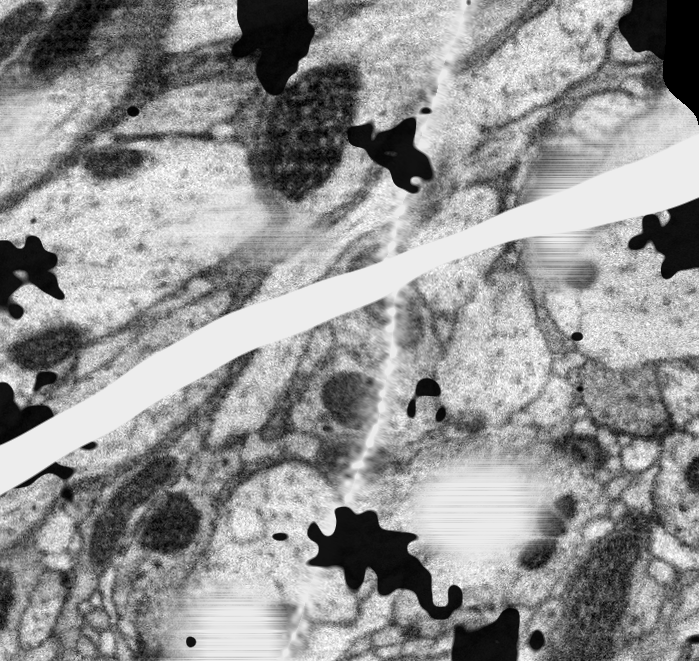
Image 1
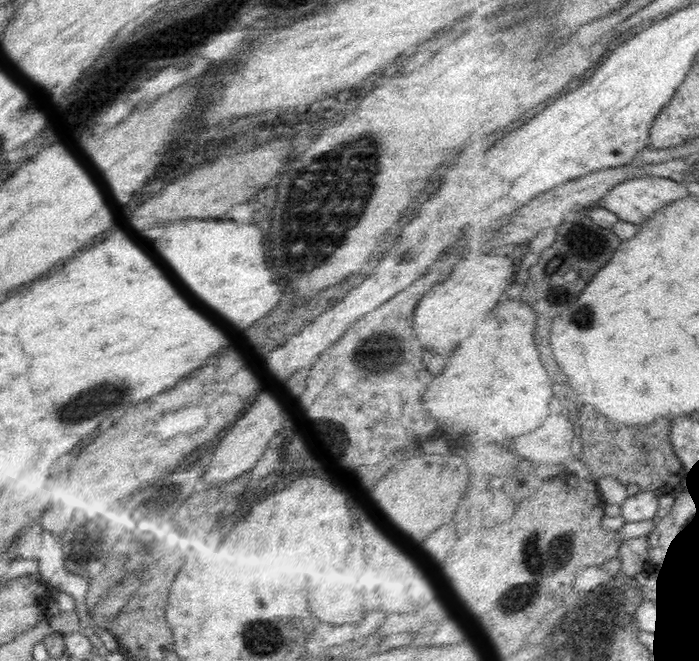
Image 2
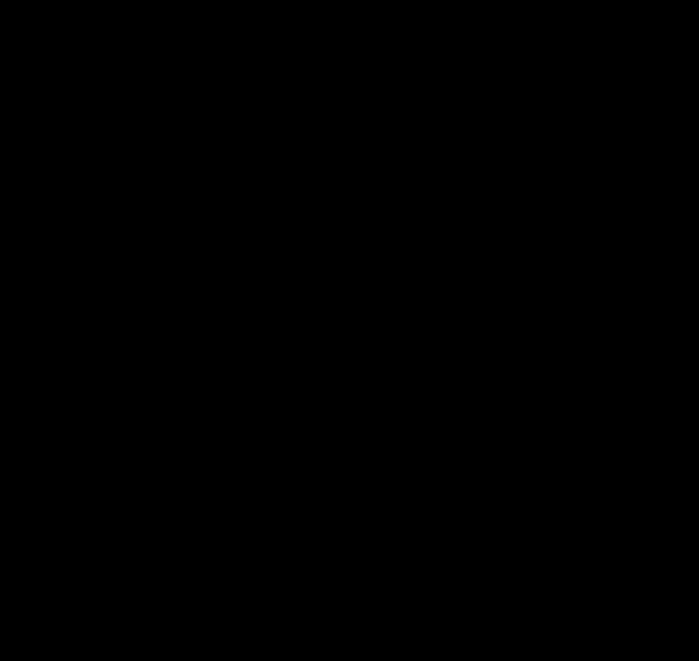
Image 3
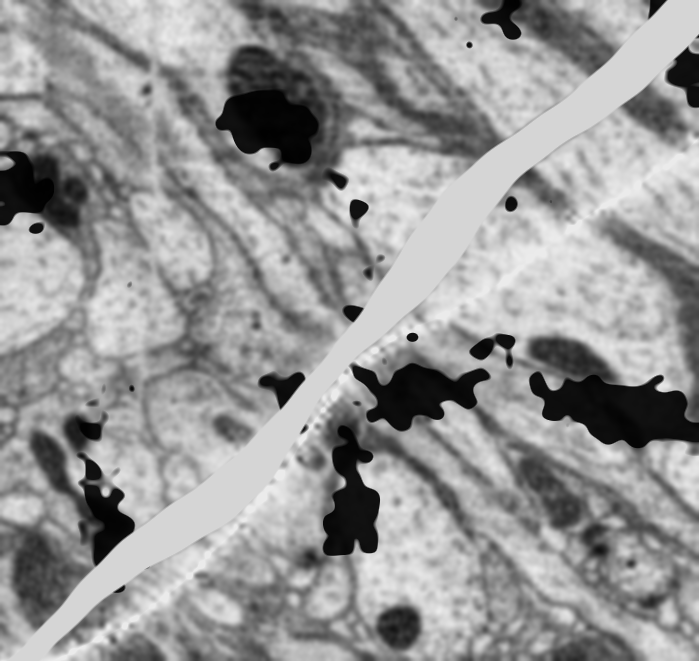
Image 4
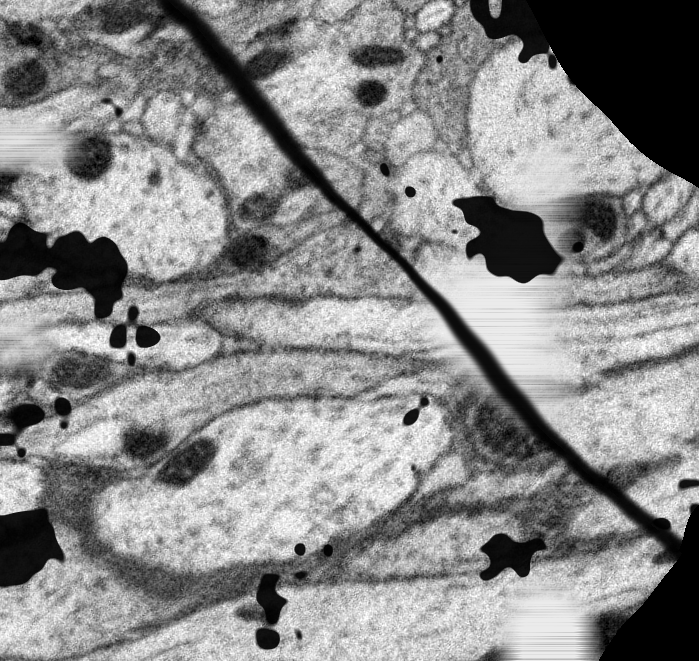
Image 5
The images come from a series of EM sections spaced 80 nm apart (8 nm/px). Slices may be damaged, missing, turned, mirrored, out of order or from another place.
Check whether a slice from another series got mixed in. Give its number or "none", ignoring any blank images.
none

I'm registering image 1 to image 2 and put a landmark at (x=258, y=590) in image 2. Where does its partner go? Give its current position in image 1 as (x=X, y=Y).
(x=281, y=580)

